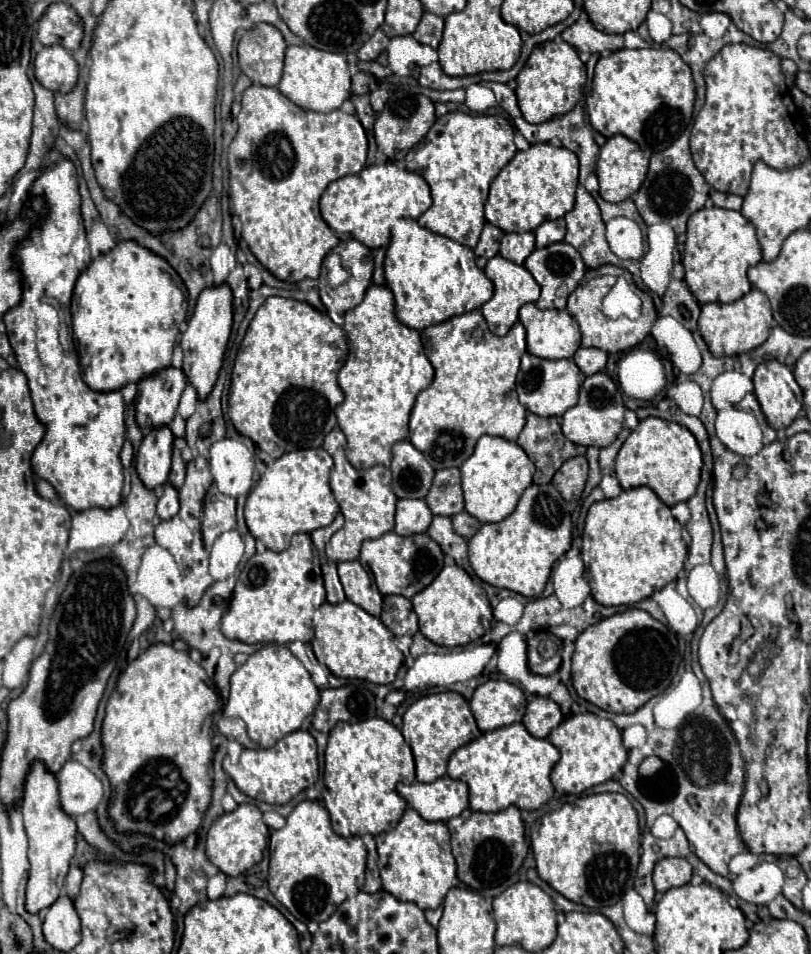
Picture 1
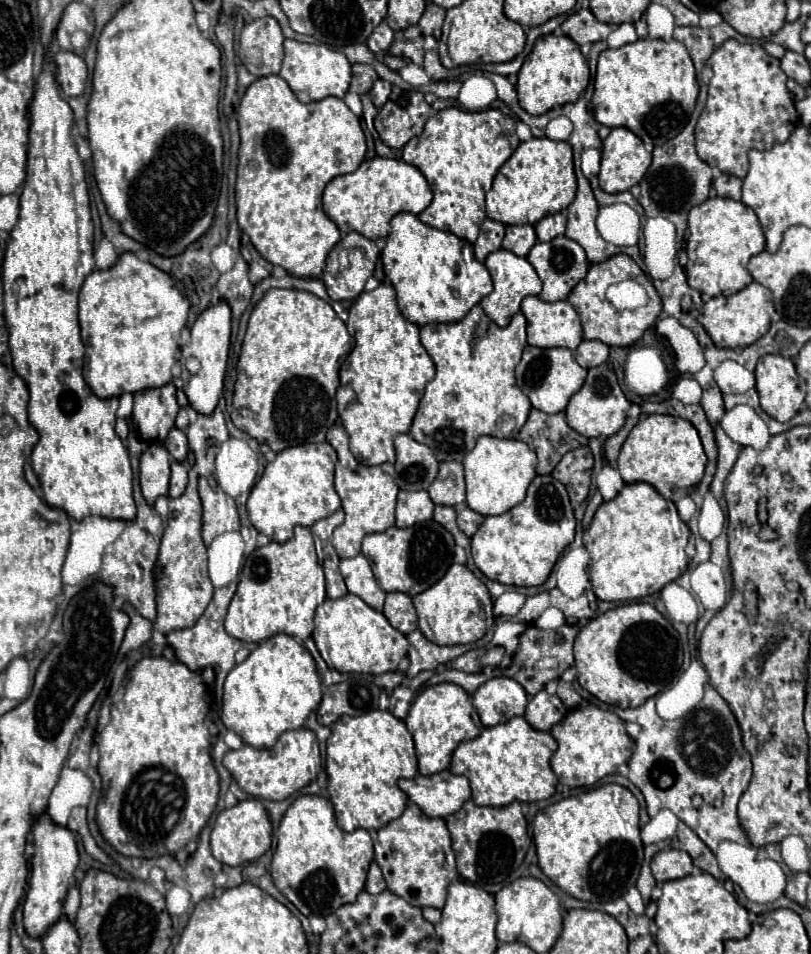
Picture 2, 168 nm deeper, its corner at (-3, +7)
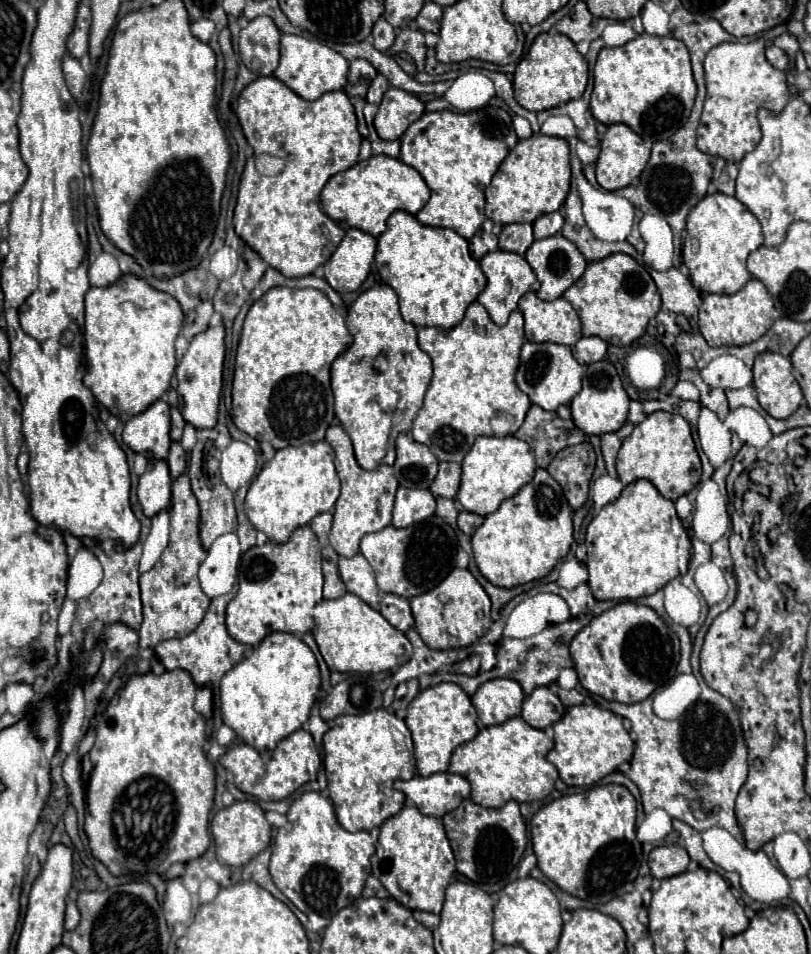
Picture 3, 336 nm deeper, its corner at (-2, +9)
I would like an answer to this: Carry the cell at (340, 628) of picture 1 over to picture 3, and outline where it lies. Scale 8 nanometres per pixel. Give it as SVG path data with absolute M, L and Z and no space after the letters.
M354 593L340 599L324 599L314 607L316 627L312 629L318 649L328 667L336 671L380 673L404 665L412 657L412 645L402 631L396 631L376 609Z

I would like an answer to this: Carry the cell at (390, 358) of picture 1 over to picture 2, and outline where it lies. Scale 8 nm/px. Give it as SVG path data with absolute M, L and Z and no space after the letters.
M379 283L373 291L363 291L349 309L347 321L349 333L355 337L355 347L341 365L341 387L337 391L337 411L345 431L349 433L349 445L353 455L363 465L395 463L393 439L399 433L411 429L417 405L423 397L425 385L435 377L435 365L419 341L419 327L409 323L397 307L397 293L389 283Z

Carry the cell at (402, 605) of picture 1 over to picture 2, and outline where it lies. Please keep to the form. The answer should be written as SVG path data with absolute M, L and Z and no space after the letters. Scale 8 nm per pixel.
M387 593L383 615L395 629L399 629L405 635L417 629L417 611L407 593Z

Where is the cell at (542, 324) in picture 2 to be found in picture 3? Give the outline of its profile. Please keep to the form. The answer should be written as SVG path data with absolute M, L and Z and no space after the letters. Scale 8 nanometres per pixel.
M526 293L520 297L518 309L524 315L524 331L528 341L550 341L572 347L582 337L578 313L564 297L542 301L536 293Z

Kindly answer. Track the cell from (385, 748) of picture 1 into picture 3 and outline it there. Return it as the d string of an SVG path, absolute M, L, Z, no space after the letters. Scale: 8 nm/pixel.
M376 709L360 715L340 715L324 735L323 757L329 797L334 801L338 823L346 831L380 827L384 819L404 807L406 797L394 789L394 781L412 779L416 775L416 761L411 733L394 713Z

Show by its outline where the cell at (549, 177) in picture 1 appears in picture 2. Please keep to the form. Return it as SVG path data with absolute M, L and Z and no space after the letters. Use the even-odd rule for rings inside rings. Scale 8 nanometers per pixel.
M533 137L523 141L509 161L499 169L487 193L487 217L503 225L535 225L543 217L559 213L573 203L577 177L573 171L573 149L565 141ZM499 173L503 177L499 177Z

